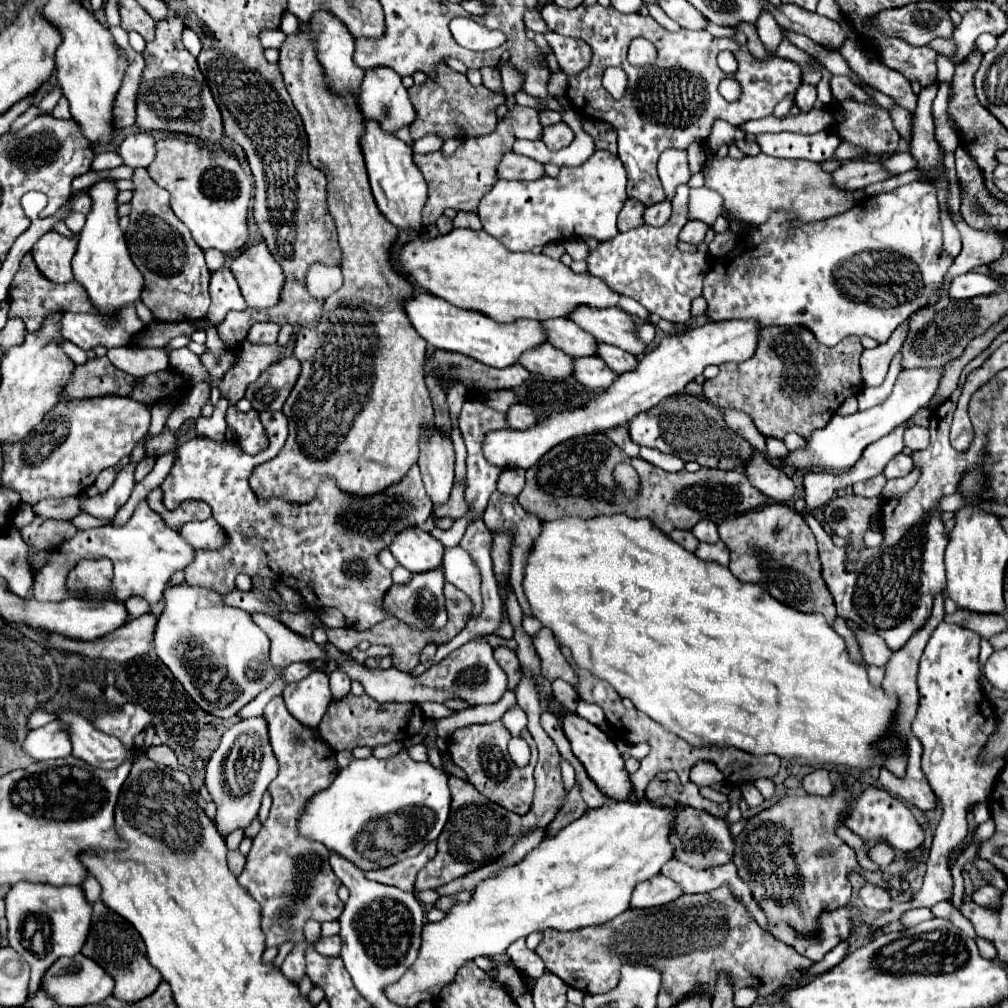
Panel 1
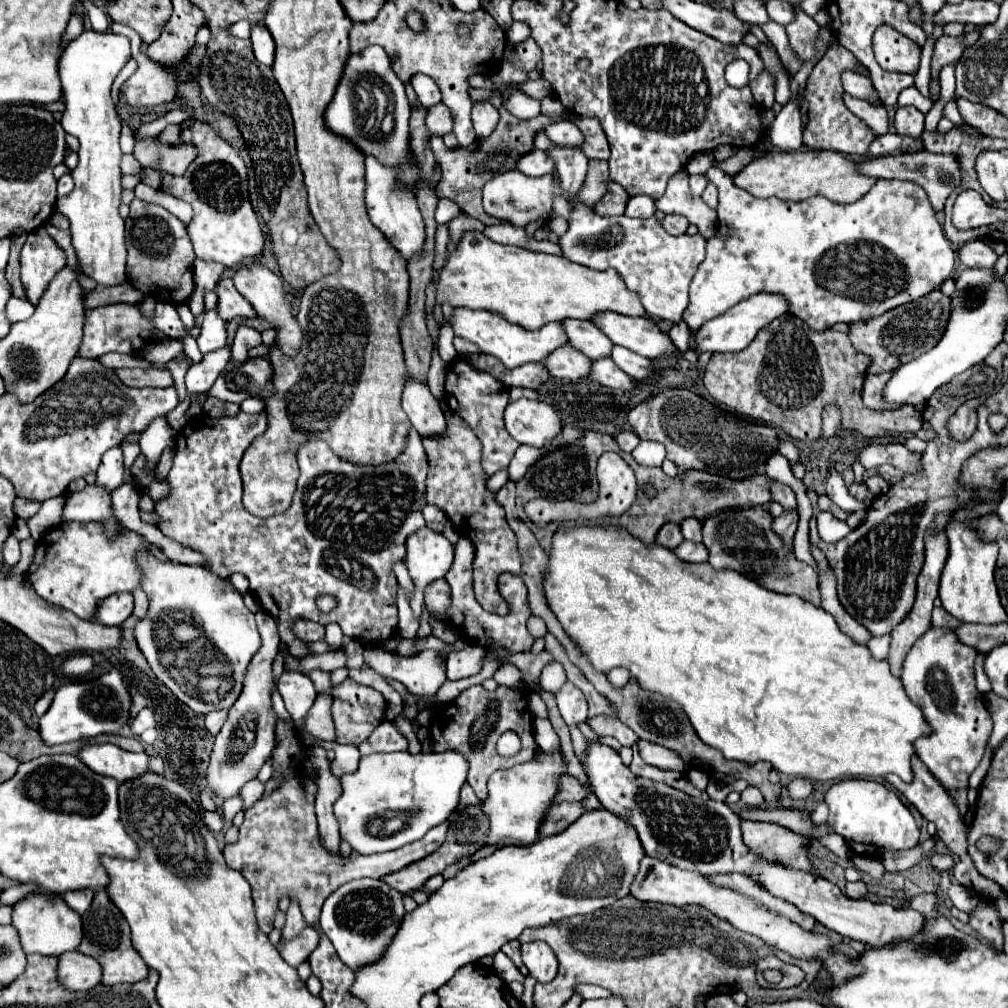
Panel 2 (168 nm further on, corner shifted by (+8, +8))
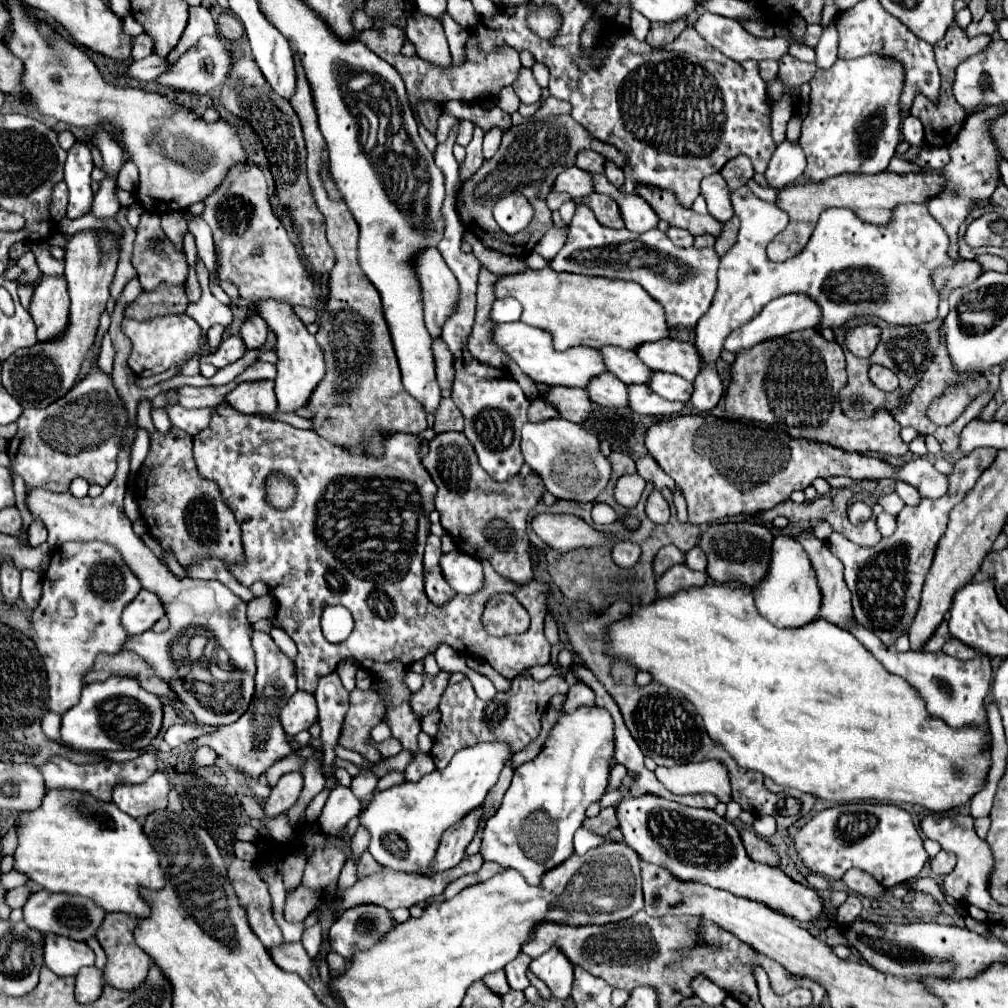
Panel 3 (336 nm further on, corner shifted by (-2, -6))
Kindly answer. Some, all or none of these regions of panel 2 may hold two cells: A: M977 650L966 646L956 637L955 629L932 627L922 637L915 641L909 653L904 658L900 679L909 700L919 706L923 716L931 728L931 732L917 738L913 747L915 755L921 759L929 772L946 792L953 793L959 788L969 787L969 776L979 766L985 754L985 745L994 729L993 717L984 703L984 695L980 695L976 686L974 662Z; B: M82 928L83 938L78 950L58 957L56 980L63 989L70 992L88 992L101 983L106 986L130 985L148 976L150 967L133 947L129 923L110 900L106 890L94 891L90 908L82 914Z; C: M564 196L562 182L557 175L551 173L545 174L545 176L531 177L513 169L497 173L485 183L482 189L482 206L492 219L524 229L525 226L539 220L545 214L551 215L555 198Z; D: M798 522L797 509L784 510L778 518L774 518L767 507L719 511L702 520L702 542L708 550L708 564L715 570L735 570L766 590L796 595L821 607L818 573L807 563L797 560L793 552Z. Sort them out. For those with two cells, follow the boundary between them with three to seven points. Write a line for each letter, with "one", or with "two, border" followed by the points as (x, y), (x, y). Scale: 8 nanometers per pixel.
A: one
B: two, border (77, 951), (90, 955), (98, 963), (101, 968), (102, 982)
C: one
D: two, border (774, 518), (771, 522), (771, 528), (785, 542), (791, 545)

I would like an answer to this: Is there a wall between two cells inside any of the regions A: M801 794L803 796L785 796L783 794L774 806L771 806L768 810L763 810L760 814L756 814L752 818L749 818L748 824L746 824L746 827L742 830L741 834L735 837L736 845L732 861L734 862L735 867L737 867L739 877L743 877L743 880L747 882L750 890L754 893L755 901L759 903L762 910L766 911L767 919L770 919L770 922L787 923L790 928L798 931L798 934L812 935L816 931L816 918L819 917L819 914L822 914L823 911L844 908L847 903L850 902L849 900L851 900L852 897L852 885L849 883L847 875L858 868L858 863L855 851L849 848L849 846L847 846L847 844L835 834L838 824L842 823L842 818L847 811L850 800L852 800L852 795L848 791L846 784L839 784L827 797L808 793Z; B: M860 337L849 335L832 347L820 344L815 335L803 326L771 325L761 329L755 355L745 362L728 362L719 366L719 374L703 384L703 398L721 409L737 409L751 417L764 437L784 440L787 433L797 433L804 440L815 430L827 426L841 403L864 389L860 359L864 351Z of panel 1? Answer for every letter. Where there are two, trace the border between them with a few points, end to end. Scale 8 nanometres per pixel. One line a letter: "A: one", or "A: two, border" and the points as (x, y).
A: one
B: one

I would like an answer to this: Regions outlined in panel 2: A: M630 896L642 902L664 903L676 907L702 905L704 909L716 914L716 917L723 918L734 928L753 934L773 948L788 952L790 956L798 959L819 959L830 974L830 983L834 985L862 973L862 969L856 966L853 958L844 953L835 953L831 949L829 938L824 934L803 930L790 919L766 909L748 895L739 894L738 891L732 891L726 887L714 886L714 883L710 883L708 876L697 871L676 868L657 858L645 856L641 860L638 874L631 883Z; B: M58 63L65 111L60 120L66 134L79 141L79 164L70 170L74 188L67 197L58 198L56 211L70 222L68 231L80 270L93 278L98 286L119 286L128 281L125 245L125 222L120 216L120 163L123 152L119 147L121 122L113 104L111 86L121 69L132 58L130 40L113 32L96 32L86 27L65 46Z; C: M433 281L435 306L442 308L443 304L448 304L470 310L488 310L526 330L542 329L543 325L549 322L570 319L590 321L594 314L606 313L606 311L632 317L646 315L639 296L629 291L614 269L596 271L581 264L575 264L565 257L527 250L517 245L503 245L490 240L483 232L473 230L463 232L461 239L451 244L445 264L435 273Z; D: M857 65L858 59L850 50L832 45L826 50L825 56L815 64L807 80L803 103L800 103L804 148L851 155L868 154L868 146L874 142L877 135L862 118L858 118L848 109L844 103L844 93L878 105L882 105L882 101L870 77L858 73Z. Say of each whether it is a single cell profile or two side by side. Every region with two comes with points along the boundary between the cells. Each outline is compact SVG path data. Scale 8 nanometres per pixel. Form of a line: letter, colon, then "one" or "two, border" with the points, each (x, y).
A: one
B: one
C: one
D: two, border (856, 70), (847, 69), (841, 75), (841, 86), (844, 92)

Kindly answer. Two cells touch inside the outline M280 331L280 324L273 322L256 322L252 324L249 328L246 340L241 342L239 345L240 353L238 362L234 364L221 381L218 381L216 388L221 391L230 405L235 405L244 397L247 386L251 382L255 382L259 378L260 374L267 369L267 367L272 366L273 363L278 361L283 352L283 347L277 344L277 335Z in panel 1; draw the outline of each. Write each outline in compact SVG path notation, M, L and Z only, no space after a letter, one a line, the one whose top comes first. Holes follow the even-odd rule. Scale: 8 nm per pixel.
M256 322L250 326L246 339L256 345L276 344L279 331L280 324Z
M246 339L239 345L240 353L238 362L234 364L216 388L221 391L230 405L235 405L244 397L247 386L255 382L260 374L278 361L283 352L283 347L276 344L256 345L250 344Z

